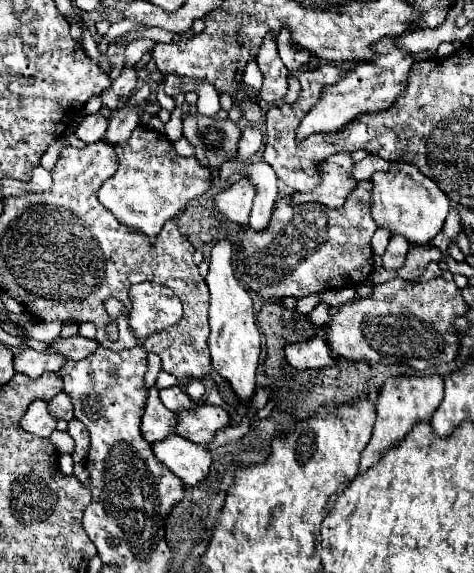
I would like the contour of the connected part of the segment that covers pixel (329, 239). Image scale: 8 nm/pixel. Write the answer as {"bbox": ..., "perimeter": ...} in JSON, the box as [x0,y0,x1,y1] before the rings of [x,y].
{"bbox":[235,180,377,300],"perimeter":[[[370,180],[359,182],[353,196],[343,208],[329,210],[323,204],[293,204],[291,196],[279,198],[273,212],[273,224],[267,232],[253,232],[247,228],[241,248],[235,256],[235,270],[239,278],[259,296],[279,300],[285,296],[303,298],[311,292],[331,288],[355,288],[369,280],[373,272],[371,238],[377,230],[371,218]]]}

